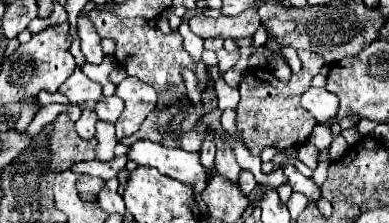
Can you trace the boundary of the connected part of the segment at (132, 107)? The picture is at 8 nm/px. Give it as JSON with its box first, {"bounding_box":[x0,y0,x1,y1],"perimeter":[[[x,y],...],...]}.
{"bounding_box":[115,76,157,140],"perimeter":[[[127,76],[119,86],[117,86],[117,96],[125,102],[125,110],[115,122],[115,136],[117,140],[131,136],[139,130],[147,114],[157,106],[157,94],[155,90],[141,82],[139,78]]]}

